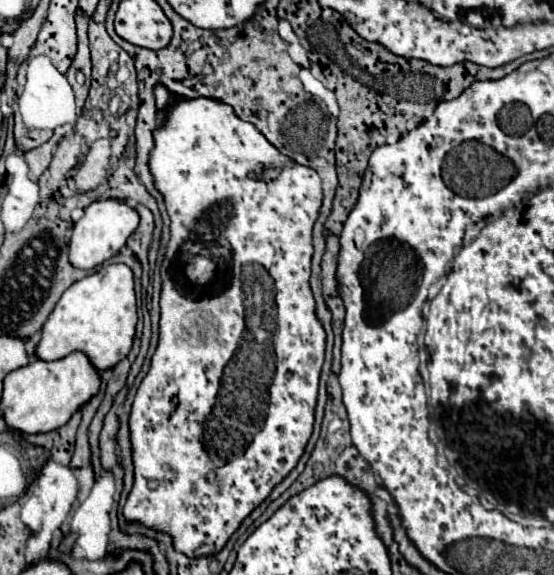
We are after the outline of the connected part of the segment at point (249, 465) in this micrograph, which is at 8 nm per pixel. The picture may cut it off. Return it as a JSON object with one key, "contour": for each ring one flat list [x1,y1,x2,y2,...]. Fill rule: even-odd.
{"contour":[[155,85,155,105,157,111,163,113,163,123,153,131,153,149,151,149,151,159,149,159,149,171,153,175,153,183,157,191,165,199,165,207,171,219,171,239,161,263,161,279,163,279,163,289,161,289,161,323,159,323,159,343,157,349,151,357,151,367,147,375,143,377,135,401,131,405,131,415,129,415,129,439,131,439,131,455,133,455,133,467,135,467,135,483,133,489,127,497,123,515,129,523,141,523,149,529,163,531,171,535,175,551,181,551,191,557,207,557,207,555,217,555,229,537,237,531,237,527,243,521,243,509,247,515,247,509,255,509,261,501,265,501,271,493,271,489,281,483,291,469,297,465,299,457,305,452,305,445,311,437,313,431,313,413,315,413,315,403,317,403,317,389,315,383,319,383,319,375,325,361,326,333,315,313,315,299,309,287,309,277,311,277,311,257,313,257,313,225,319,217,319,209,323,203,323,183,319,175,305,165,299,165,279,153,265,137,263,133,253,125,243,119,239,119,233,111,231,105,219,101,219,99,209,99,209,97,199,97,199,99,183,99,181,95,171,95,167,87],[229,199,233,205,231,217,227,221,219,221,219,227,223,231,223,237,231,243,233,249,233,285,229,285,227,291,223,291,217,297,203,297,203,299,189,299,183,297,177,289,171,289,173,279,169,275,169,265,175,261,180,251,181,243,187,239,187,231,193,231,197,225,197,219,203,217,203,213,213,207,217,201],[215,467,229,467,229,475,221,479,221,469]]}

